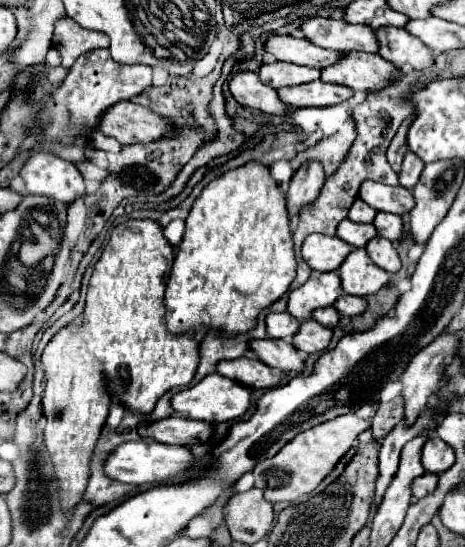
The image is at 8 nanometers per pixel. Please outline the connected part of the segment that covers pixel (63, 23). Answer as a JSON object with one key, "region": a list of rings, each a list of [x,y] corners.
{"region":[[[68,16],[60,18],[54,24],[54,48],[62,56],[62,66],[70,68],[76,58],[88,50],[96,48],[108,48],[108,36],[104,32],[96,30],[84,30],[82,26],[76,26],[76,22]]]}

